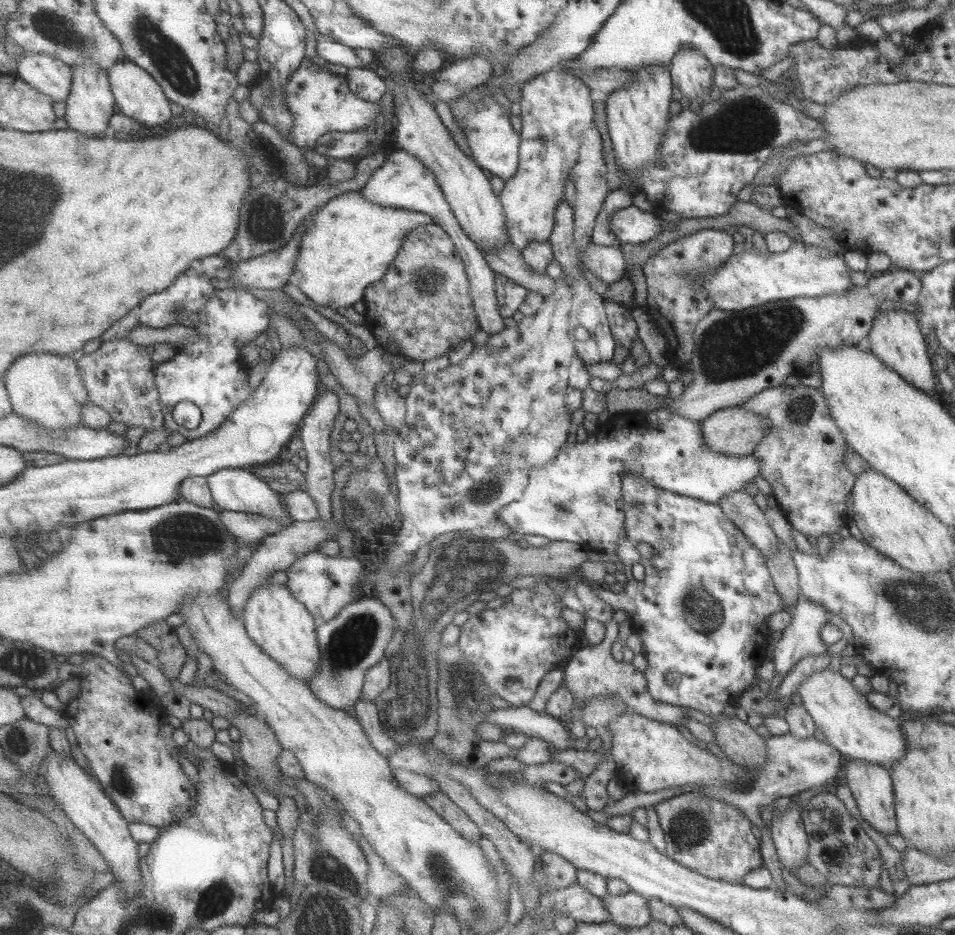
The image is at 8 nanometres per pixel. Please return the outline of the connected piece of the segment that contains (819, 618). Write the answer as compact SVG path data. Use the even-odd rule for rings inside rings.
M802 597L796 601L791 612L791 622L781 630L781 637L774 643L772 663L774 664L774 672L779 674L782 679L801 657L828 655L827 645L821 642L819 629L823 624L829 622L829 614L831 612L827 608L823 608L821 604L813 604Z

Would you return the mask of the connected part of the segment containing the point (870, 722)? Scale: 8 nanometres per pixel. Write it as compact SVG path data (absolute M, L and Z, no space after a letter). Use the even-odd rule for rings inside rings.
M825 668L811 673L801 681L797 693L802 707L810 714L814 727L845 759L863 760L882 767L889 763L887 770L890 772L905 753L905 734L899 726L901 721L871 707L866 695L857 692L852 682L839 671Z

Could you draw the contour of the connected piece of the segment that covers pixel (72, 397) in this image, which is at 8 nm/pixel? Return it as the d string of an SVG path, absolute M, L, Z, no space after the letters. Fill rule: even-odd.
M25 354L8 371L5 377L15 413L31 421L48 432L59 432L75 426L83 426L81 407L89 402L89 390L80 374L80 366L71 355Z

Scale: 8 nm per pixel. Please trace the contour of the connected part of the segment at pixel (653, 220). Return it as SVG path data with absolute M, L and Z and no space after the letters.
M637 206L621 208L609 217L609 230L622 244L639 244L650 241L663 229L656 210L645 212Z

